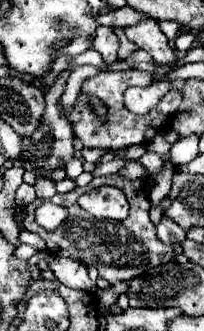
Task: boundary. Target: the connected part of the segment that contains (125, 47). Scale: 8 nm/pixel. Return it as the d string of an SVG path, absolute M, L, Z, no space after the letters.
M119 28L119 32L115 32L115 34L117 34L117 38L119 38L119 60L125 60L131 52L137 50L137 46L135 46L135 42L131 42L129 38L125 38L125 34L123 34L121 28Z

